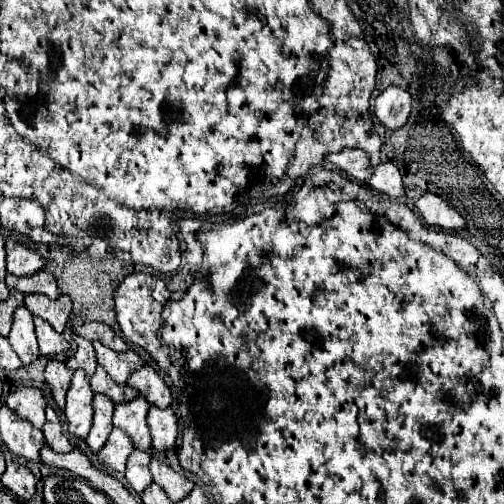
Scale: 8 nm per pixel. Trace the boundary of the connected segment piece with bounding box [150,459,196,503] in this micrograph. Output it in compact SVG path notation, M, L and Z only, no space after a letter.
M152 459L150 471L154 475L154 481L168 493L172 503L178 503L180 499L184 499L194 489L194 485L196 485L184 473L174 471L170 465L166 465L160 459Z

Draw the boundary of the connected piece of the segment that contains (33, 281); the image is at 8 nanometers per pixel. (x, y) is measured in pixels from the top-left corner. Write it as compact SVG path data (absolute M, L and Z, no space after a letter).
M44 269L40 273L34 273L32 277L12 277L12 273L8 273L6 283L10 289L14 287L20 293L44 293L50 299L56 299L60 295L56 287L56 279Z

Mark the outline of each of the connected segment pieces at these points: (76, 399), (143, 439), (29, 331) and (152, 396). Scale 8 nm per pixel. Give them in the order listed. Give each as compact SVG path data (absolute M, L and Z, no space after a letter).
M76 369L72 377L70 391L66 395L66 421L72 435L84 439L88 435L88 429L92 427L92 387L90 379L84 377L82 369Z
M140 395L124 405L116 405L114 409L114 427L124 429L132 437L134 447L144 449L144 451L152 451L150 447L152 435L146 423L148 409L150 409L148 401L144 401L144 397Z
M20 305L14 313L14 325L8 335L8 341L24 365L30 365L32 361L38 359L38 343L34 335L32 313L28 313L24 305Z
M144 365L140 371L132 373L132 377L128 379L128 385L136 387L152 405L168 407L172 401L168 385L164 383L162 375L152 365Z

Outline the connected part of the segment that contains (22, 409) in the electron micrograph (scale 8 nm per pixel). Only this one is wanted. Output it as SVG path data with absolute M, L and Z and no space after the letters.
M22 387L12 391L6 397L6 405L22 419L28 419L36 429L42 429L46 421L46 397L40 389L34 387Z

